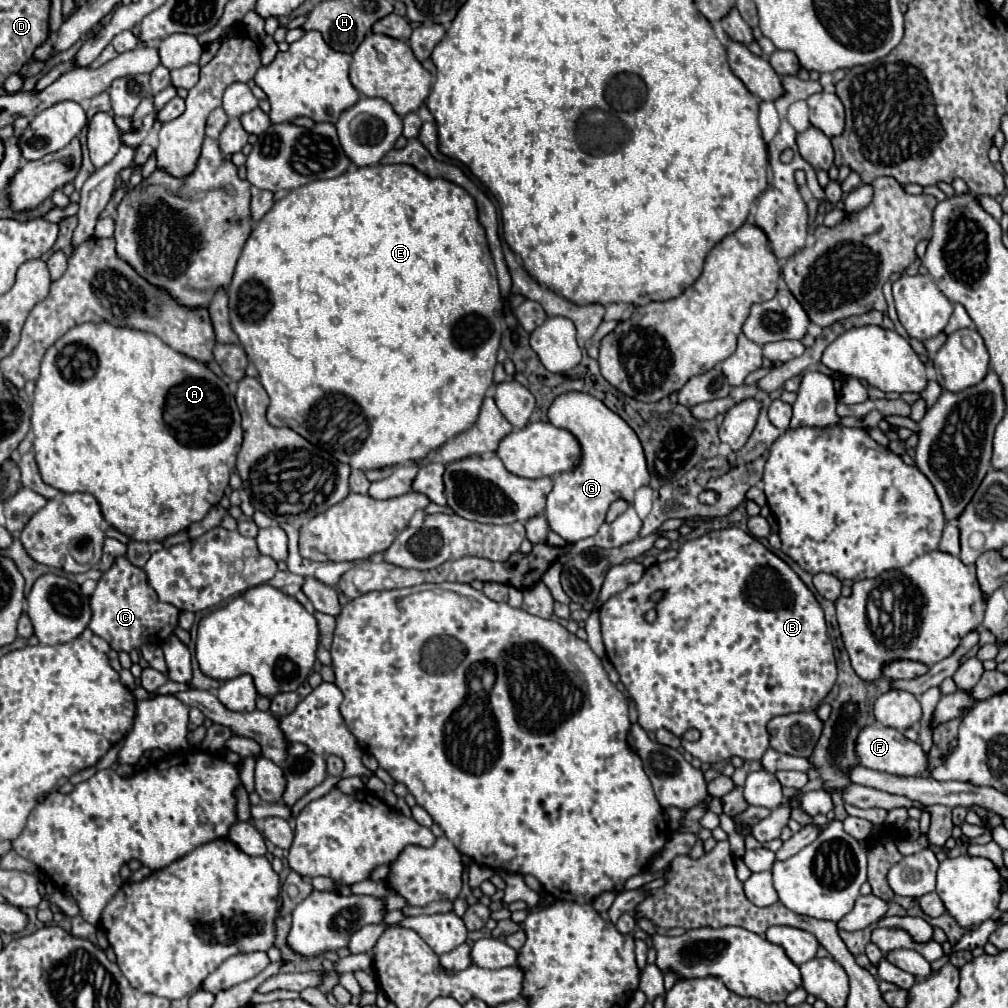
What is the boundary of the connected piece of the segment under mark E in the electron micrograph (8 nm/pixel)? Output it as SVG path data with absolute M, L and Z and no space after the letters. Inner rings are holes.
M367 165L351 167L339 177L317 179L299 189L289 191L287 197L273 203L263 219L253 227L229 285L231 327L237 333L249 361L259 371L259 381L271 397L267 421L275 427L289 427L309 443L325 447L335 459L353 469L369 471L403 465L407 461L425 459L427 453L441 447L447 439L463 433L477 421L483 397L493 385L493 369L497 363L497 349L503 335L503 305L493 277L493 257L487 245L485 229L479 223L475 199L459 185L447 179L431 179L413 165Z

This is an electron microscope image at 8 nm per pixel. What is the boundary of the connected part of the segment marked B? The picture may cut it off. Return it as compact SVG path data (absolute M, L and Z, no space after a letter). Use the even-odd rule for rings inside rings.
M739 527L685 541L675 559L651 565L637 583L605 601L599 619L607 657L637 705L639 725L645 731L663 727L675 735L695 727L701 733L699 741L681 745L705 763L727 761L735 755L759 761L769 747L765 727L769 719L817 709L837 679L833 645L815 595L783 559ZM657 589L665 591L661 603L651 599ZM649 609L657 609L653 623L645 621Z

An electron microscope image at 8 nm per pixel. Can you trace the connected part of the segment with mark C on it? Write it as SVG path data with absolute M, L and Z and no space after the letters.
M117 557L111 569L107 569L97 581L97 589L89 599L93 617L89 629L103 637L115 651L139 649L145 643L161 645L167 637L173 635L177 627L179 609L161 601L157 593L147 583L147 573L141 567L135 567L127 557Z

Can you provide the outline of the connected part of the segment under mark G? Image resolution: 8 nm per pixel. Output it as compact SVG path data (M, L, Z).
M581 391L561 393L547 409L547 417L555 427L571 431L583 449L579 467L553 477L553 489L545 507L549 527L567 543L573 543L597 533L615 499L631 503L635 491L649 485L649 471L635 431L597 397Z

